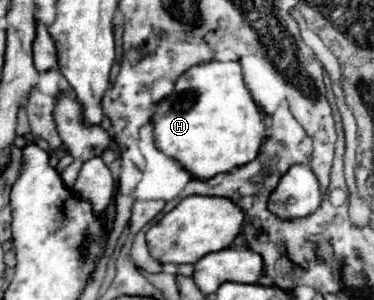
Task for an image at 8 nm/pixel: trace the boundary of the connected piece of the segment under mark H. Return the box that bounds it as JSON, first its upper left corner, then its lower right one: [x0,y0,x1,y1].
[152,61,264,179]

